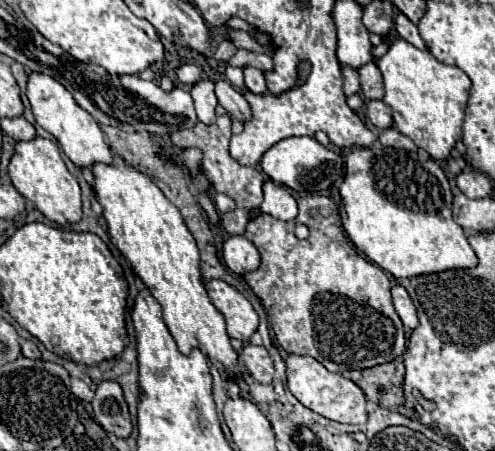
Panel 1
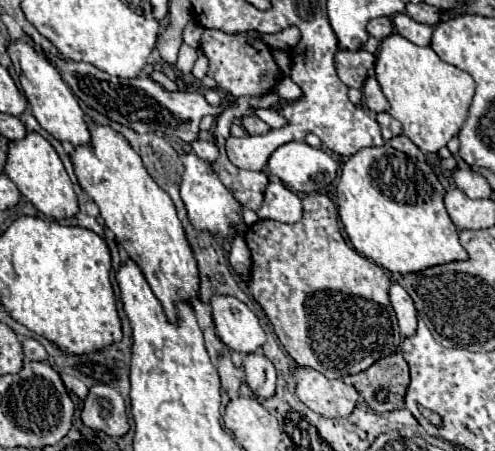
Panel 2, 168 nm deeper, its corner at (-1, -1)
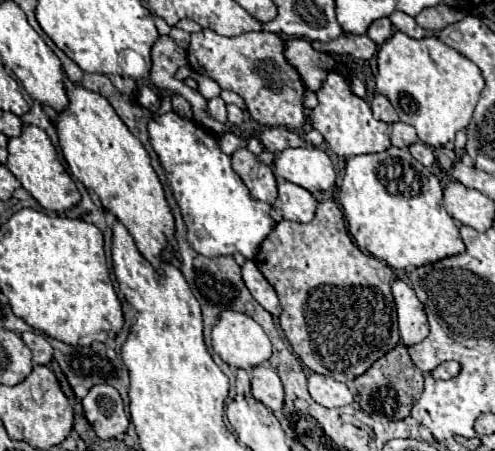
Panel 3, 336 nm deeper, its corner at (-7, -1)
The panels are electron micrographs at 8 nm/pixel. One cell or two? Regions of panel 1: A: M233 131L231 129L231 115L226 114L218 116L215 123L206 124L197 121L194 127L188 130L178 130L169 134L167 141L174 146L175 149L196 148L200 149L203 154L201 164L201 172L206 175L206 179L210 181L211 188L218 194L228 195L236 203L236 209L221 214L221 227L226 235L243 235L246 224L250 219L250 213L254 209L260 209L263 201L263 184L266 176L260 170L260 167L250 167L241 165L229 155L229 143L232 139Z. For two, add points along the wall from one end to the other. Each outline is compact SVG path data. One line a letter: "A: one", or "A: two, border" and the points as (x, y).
A: one

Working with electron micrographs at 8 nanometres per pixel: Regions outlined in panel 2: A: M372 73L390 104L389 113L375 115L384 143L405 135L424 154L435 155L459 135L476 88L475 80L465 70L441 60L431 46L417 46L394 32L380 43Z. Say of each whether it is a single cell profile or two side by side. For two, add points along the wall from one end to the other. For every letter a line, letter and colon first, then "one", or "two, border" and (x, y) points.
A: two, border (388, 113), (400, 123), (403, 134)

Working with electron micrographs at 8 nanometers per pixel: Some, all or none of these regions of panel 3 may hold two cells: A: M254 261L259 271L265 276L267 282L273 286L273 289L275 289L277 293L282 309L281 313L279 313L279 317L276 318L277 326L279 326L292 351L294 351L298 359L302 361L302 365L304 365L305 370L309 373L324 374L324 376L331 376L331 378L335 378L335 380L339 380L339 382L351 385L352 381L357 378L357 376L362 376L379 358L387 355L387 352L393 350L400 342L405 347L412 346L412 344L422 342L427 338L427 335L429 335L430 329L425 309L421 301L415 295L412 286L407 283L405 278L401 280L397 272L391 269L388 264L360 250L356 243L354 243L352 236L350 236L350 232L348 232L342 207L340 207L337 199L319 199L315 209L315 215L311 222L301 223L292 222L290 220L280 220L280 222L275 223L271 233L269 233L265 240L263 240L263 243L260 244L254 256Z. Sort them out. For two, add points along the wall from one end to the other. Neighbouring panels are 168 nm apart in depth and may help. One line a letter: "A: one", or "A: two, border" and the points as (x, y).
A: two, border (397, 276), (391, 283), (391, 294), (396, 308), (397, 327), (401, 341)

